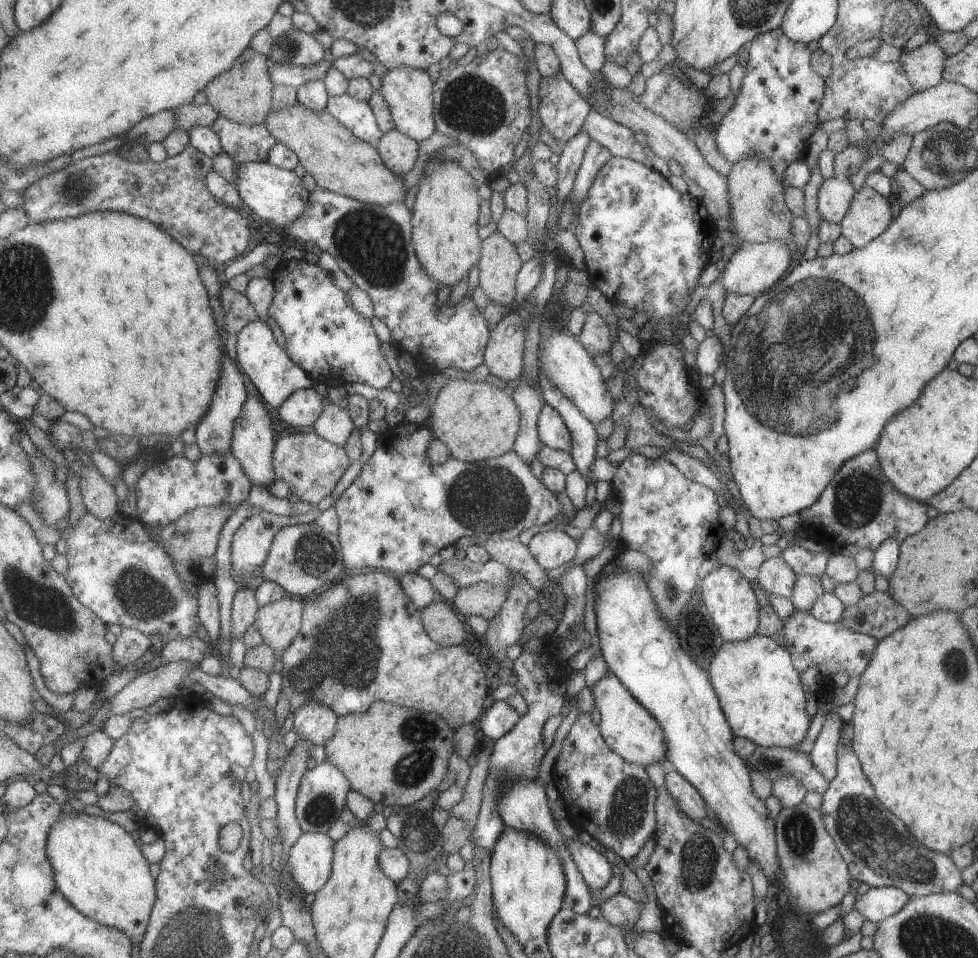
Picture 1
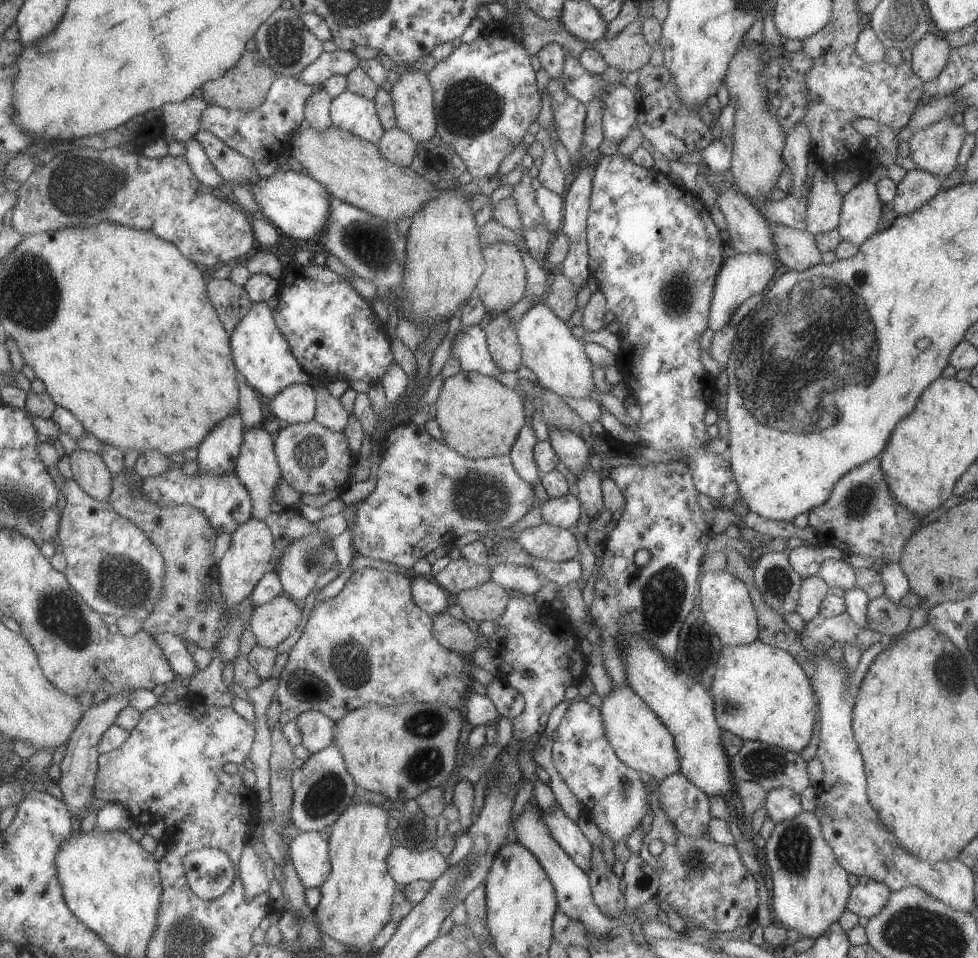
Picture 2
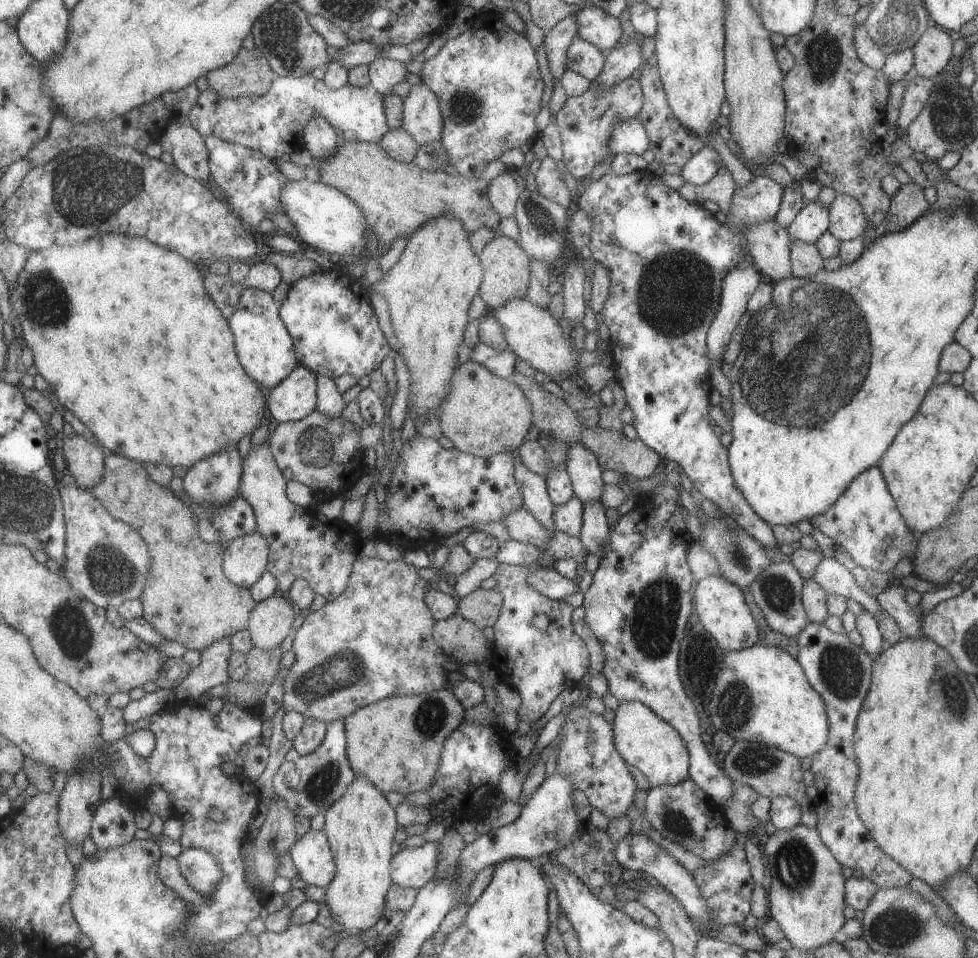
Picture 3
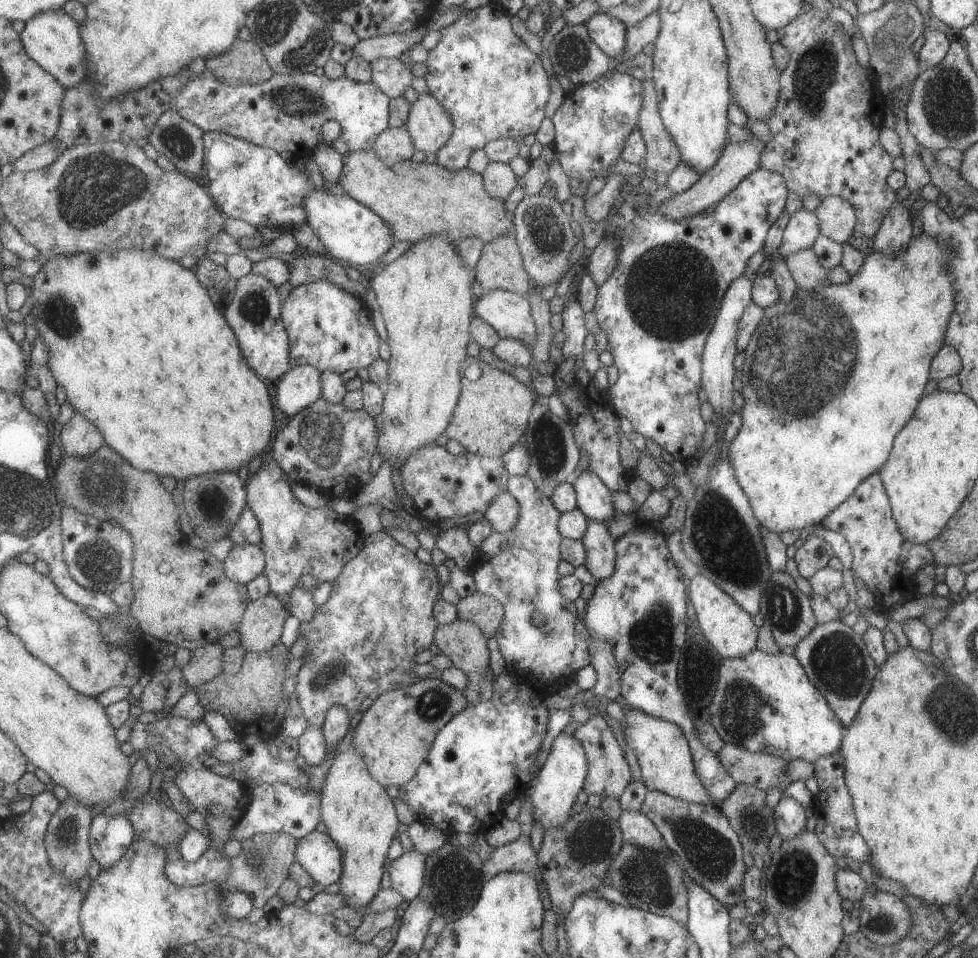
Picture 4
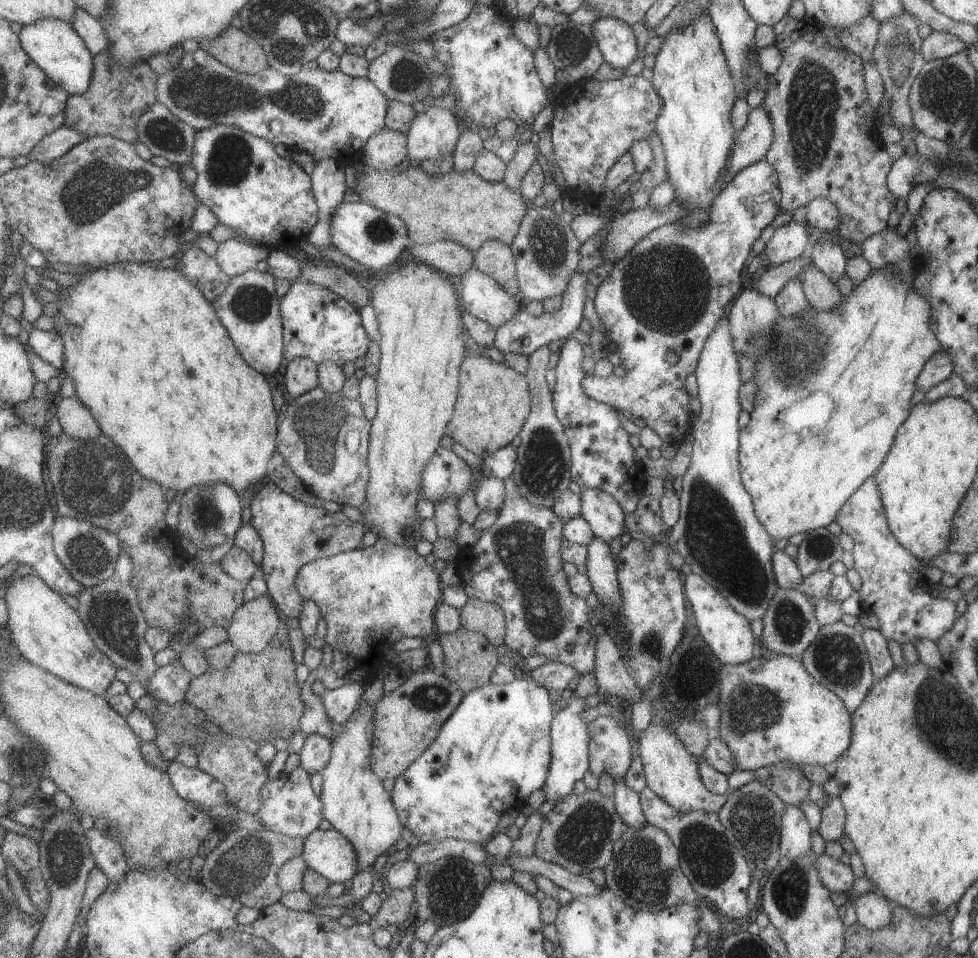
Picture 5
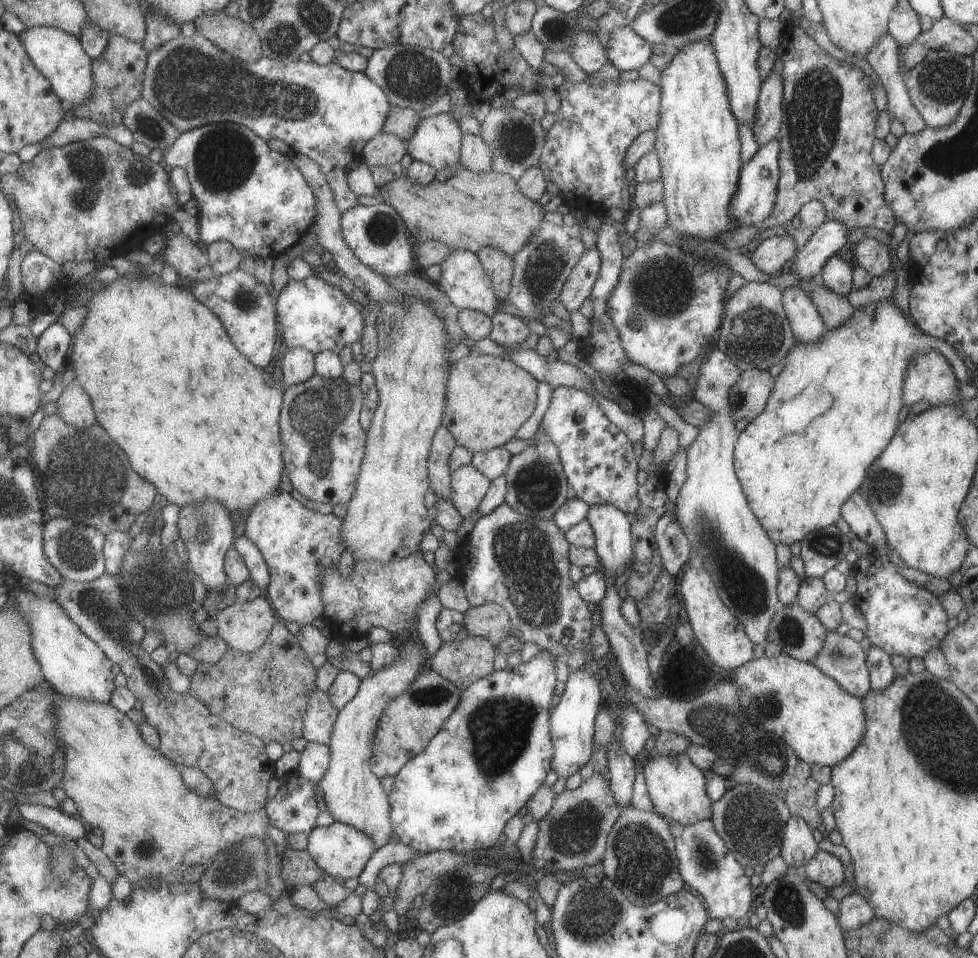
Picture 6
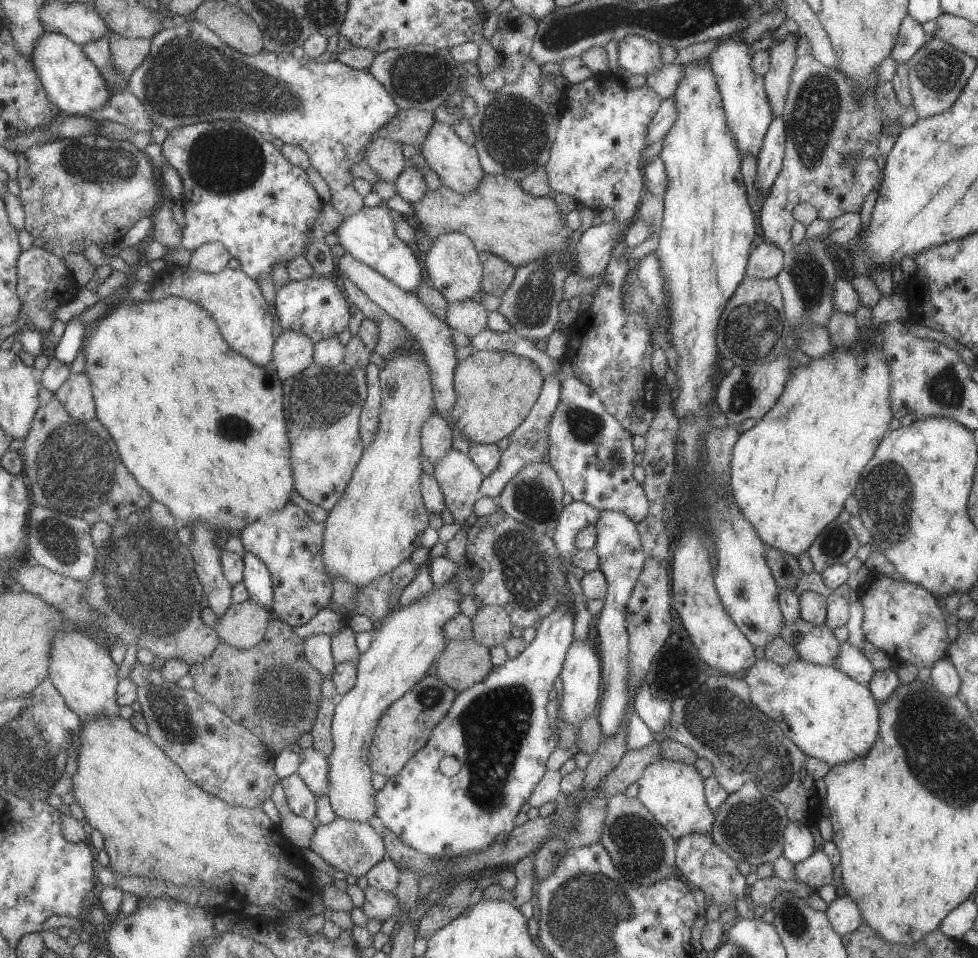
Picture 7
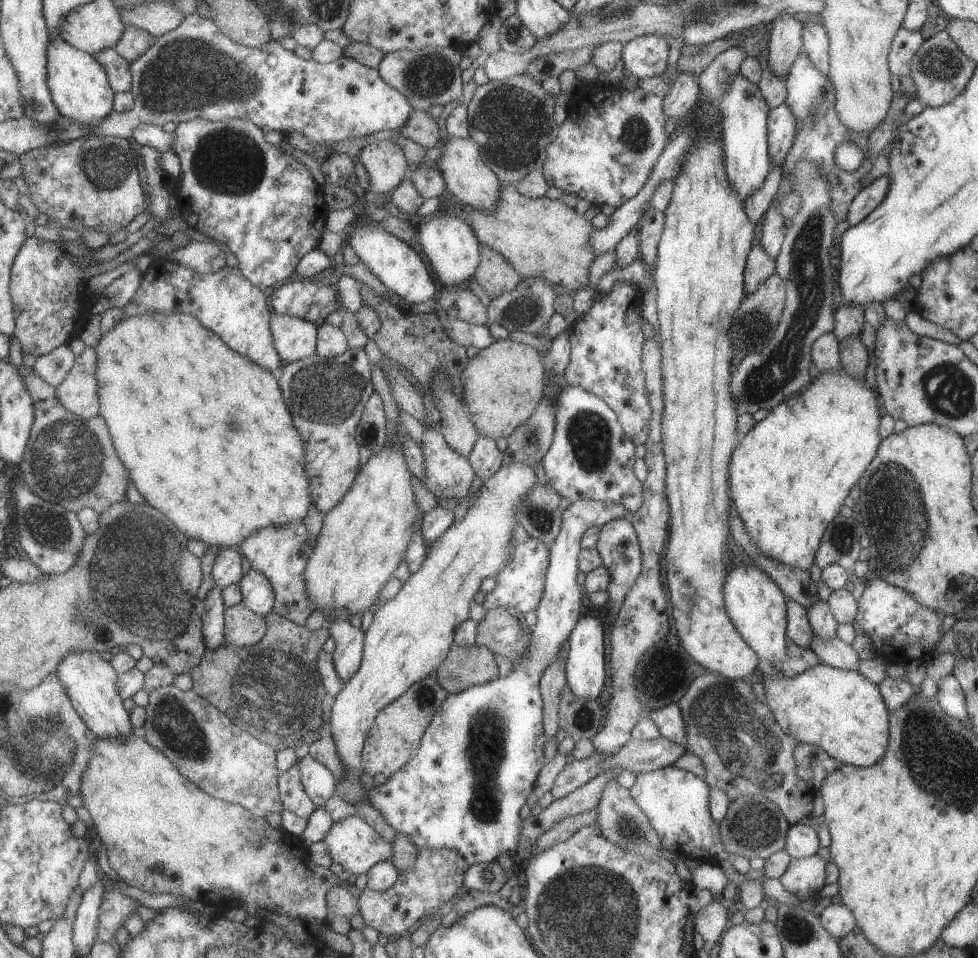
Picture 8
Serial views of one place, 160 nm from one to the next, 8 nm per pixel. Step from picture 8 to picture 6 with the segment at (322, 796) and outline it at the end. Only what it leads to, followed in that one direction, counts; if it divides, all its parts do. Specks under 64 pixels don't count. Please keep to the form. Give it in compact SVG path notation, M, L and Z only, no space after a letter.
M307 741L300 752L298 767L295 772L305 780L317 784L318 780L325 774L329 761L328 745Z

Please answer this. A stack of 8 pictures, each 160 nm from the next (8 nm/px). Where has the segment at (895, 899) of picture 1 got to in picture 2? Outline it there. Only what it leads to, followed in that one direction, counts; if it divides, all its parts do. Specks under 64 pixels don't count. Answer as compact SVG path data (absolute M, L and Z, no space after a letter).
M867 881L865 885L855 885L849 893L845 909L870 919L880 912L889 900L891 891L885 884Z

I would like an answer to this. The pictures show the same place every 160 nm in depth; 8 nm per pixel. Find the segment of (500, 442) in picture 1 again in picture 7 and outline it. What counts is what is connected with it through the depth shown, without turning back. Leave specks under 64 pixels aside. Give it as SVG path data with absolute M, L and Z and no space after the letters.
M475 351L454 368L455 400L446 412L446 423L471 445L495 444L519 426L542 389L542 376L534 362L511 353Z

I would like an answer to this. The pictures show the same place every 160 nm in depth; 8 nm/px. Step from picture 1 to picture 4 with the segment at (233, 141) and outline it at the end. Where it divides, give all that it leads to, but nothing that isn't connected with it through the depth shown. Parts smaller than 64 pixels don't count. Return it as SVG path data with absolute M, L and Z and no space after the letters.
M204 69L198 76L190 74L179 96L173 99L173 109L203 132L225 133L279 154L297 147L311 150L323 141L320 134L323 122L337 121L341 132L331 142L335 150L344 155L373 149L376 136L388 127L389 101L370 80L360 83L345 76L331 80L314 73L272 73L271 78L261 84L228 85Z

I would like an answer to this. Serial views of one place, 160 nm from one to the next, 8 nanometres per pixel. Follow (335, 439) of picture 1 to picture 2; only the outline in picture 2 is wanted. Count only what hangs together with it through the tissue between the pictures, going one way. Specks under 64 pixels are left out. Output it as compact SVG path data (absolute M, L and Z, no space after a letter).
M311 378L309 384L316 388L314 421L326 429L342 432L350 417L350 413L345 411L338 398L334 398L327 392L326 384L321 384L321 382L313 378Z

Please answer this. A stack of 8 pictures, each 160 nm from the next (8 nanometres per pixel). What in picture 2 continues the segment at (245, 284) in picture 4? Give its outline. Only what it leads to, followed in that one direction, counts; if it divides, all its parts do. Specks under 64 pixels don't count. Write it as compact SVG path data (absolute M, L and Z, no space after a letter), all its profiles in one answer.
M253 303L237 326L234 326L229 337L233 364L258 396L272 399L285 387L299 383L309 384L311 377L293 358L287 341L275 326L267 303Z

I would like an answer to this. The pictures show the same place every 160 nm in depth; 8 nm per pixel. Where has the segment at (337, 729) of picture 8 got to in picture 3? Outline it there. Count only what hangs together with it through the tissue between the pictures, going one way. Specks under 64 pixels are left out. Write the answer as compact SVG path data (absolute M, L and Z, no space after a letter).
M363 775L355 776L352 783L346 787L343 796L334 801L325 812L325 822L322 827L336 868L331 882L324 886L323 903L326 904L332 920L341 926L341 930L348 932L359 932L371 928L385 911L384 898L392 883L390 879L390 860L392 856L389 846L393 842L393 835L397 828L394 808L387 803L384 794Z

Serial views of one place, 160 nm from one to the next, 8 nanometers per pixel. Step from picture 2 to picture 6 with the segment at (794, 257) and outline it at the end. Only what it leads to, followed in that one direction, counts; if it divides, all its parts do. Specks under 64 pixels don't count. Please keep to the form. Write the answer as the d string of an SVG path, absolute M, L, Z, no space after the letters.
M811 279L799 282L797 286L806 291L827 329L841 326L854 311L846 296L833 292L823 283L819 284Z

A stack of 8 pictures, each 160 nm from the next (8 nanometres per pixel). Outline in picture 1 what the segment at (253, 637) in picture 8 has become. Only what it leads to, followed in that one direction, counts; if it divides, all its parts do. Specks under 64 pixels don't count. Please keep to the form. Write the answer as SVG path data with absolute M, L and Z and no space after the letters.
M286 595L283 599L261 605L255 614L254 626L257 628L263 643L273 652L283 652L293 638L299 633L302 618L302 608L304 599L291 598Z

